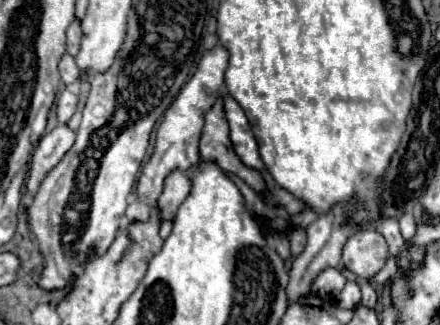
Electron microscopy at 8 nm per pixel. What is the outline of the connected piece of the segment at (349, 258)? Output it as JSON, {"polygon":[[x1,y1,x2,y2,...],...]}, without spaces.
{"polygon":[[361,230,347,240,341,262,347,270,357,274,359,278,369,280,385,266,387,258,389,252,385,238,373,230]]}

